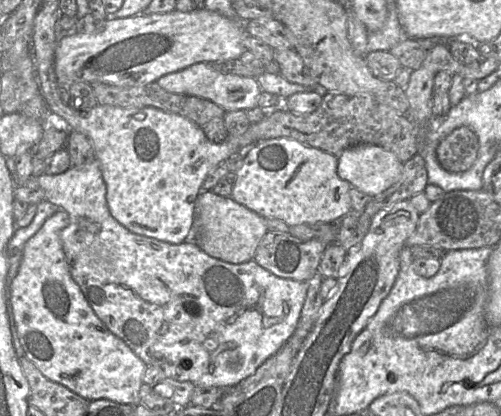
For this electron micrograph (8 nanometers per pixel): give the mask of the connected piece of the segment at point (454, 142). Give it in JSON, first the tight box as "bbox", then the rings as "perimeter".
{"bbox":[436,126,479,173],"perimeter":[[[461,126],[445,136],[437,146],[436,156],[441,167],[451,173],[468,170],[477,158],[479,140],[469,127]]]}

